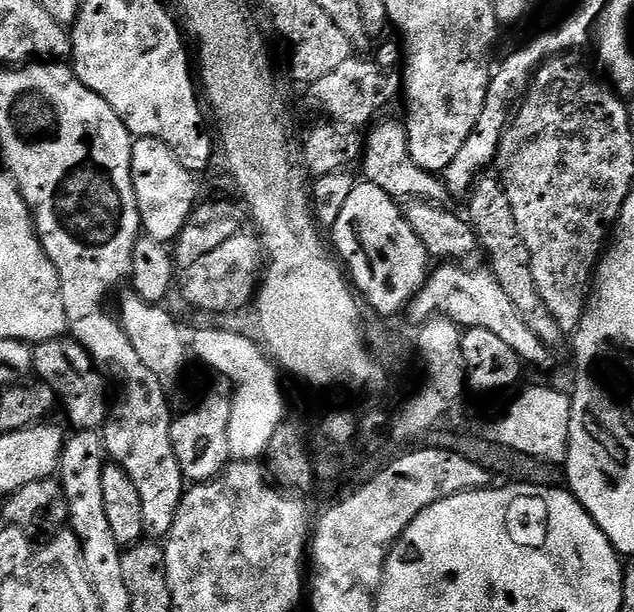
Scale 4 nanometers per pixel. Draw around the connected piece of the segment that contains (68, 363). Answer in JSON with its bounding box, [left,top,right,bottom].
[33,339,108,431]

